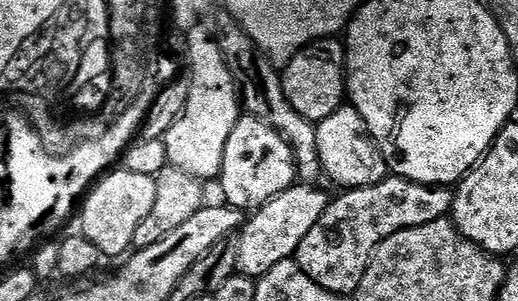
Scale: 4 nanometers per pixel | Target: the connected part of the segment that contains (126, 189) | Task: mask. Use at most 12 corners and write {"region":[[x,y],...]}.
{"region":[[109,171],[87,193],[82,235],[123,257],[154,206],[155,176]]}

